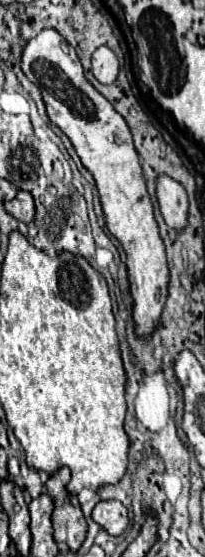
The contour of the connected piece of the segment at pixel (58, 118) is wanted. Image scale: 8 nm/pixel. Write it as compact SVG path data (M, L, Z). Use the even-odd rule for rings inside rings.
M43 29L33 39L25 41L21 69L27 79L41 89L49 121L69 137L83 167L97 183L107 227L127 253L129 283L135 301L135 331L137 335L149 335L157 327L167 299L169 269L165 259L165 245L159 237L153 205L143 181L143 171L139 169L139 155L131 145L131 131L113 105L85 79L75 49L55 29Z

